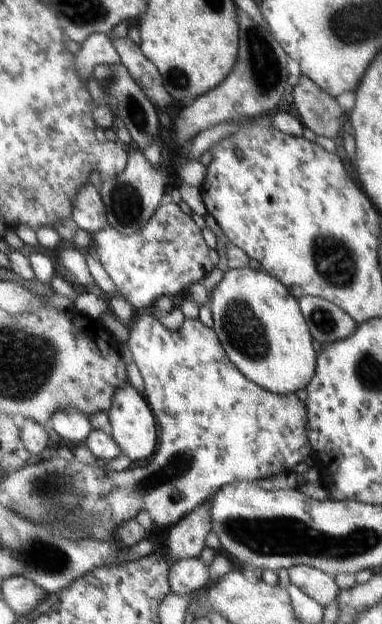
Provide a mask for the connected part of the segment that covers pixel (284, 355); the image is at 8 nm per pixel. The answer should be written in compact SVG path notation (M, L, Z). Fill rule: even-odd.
M250 267L228 269L221 282L214 286L209 295L209 307L214 320L212 328L217 333L229 360L241 374L245 374L245 378L249 378L253 384L269 392L280 395L293 394L310 383L317 358L313 337L301 312L298 299L291 296L290 290L287 290L282 282L263 270L253 270Z

